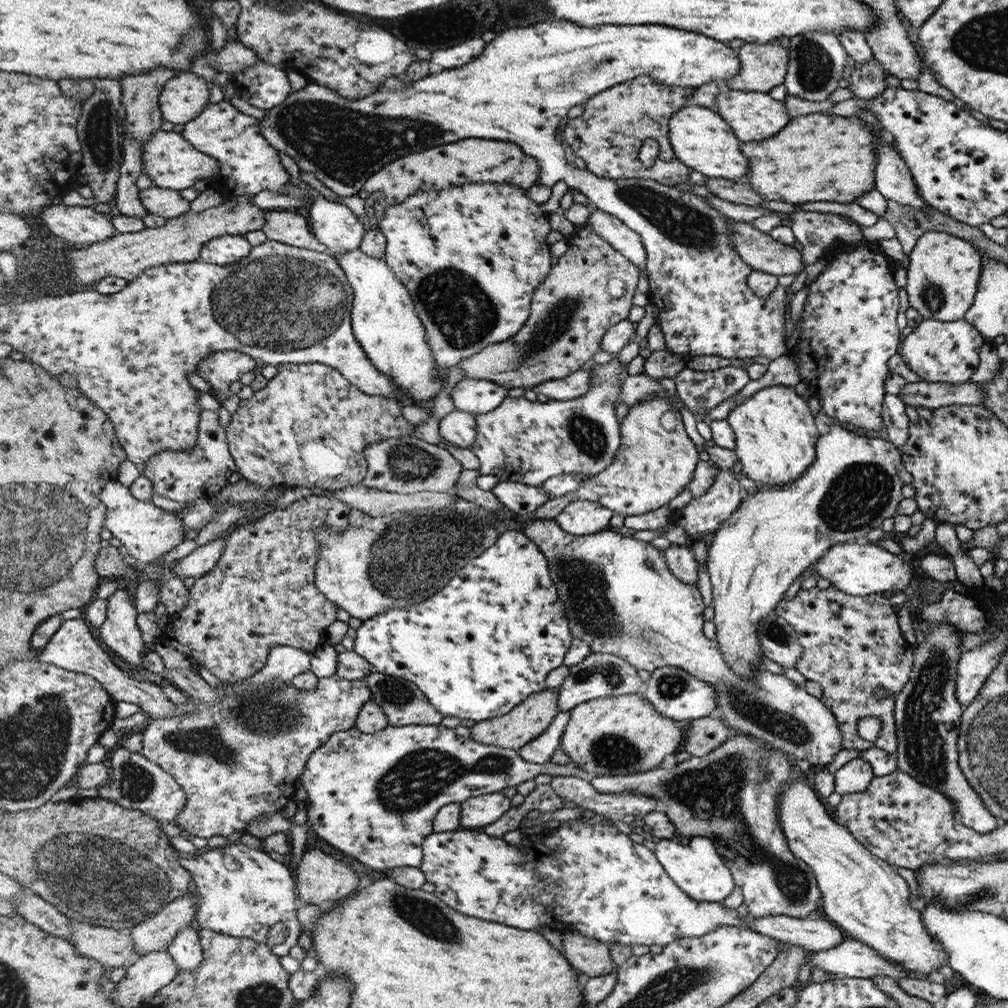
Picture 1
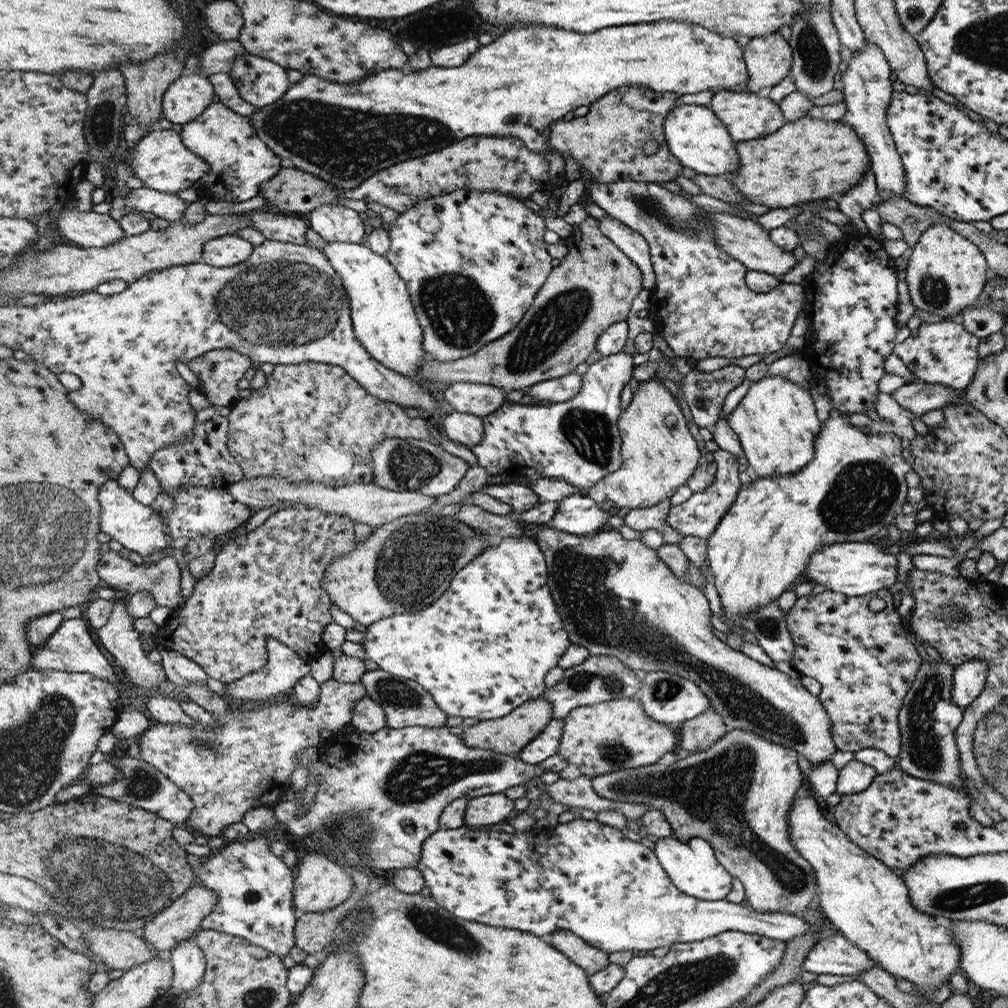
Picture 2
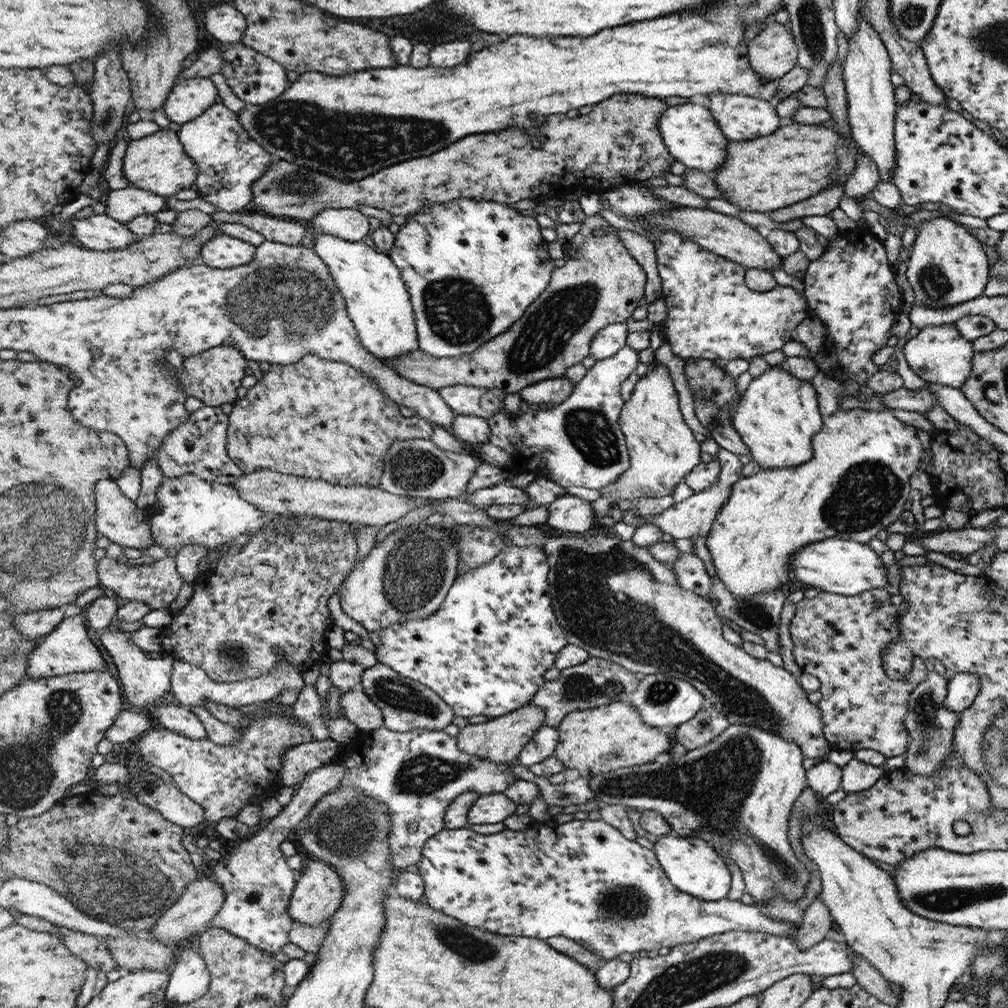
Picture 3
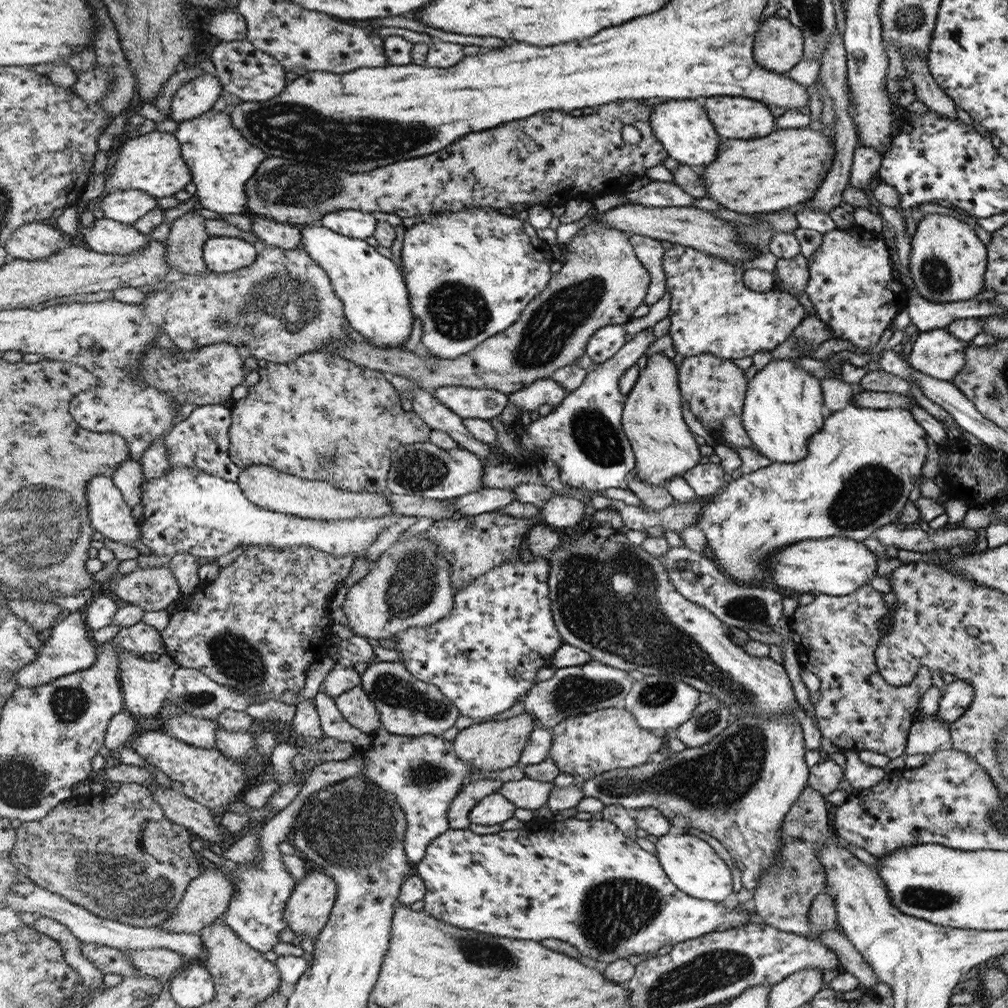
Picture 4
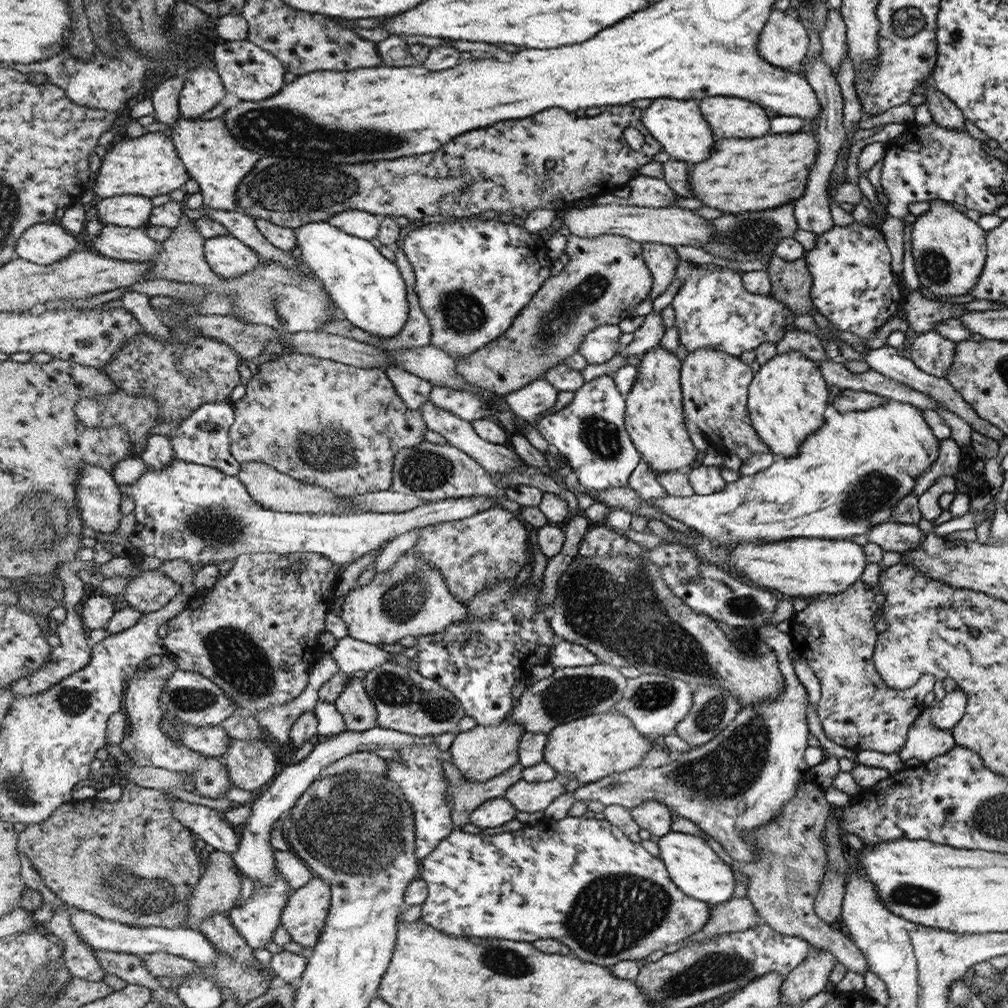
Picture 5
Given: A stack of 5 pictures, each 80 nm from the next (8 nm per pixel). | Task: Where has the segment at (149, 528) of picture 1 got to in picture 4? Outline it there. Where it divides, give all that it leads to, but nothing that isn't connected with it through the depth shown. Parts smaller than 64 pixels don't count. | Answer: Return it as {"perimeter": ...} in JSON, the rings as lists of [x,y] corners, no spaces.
{"perimeter":[[[98,475],[90,481],[90,511],[97,532],[112,541],[130,544],[144,538],[144,521],[134,518],[132,506],[126,504],[123,491],[115,479]]]}

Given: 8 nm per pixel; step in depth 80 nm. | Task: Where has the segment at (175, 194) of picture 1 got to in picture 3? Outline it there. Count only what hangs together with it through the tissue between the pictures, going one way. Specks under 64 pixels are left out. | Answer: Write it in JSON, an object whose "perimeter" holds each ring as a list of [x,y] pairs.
{"perimeter":[[[130,186],[109,194],[106,213],[120,222],[128,223],[143,214],[158,214],[171,209],[168,199],[150,190]]]}

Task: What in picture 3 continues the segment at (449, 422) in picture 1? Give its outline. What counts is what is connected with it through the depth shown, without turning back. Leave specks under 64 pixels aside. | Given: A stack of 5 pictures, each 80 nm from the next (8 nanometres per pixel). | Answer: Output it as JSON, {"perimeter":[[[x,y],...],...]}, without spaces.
{"perimeter":[[[456,414],[450,433],[468,448],[473,449],[478,445],[489,442],[491,427],[485,418]]]}

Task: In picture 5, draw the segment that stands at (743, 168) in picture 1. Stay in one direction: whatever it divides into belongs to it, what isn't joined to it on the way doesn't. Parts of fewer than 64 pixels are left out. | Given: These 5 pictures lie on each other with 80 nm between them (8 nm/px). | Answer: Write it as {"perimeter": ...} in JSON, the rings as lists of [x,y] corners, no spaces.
{"perimeter":[[[660,97],[654,99],[643,110],[642,121],[645,129],[661,143],[671,159],[690,165],[700,164],[704,158],[710,156],[710,150],[714,146],[714,134],[708,126],[708,122],[700,114],[701,107],[696,104],[696,99],[676,100]]]}

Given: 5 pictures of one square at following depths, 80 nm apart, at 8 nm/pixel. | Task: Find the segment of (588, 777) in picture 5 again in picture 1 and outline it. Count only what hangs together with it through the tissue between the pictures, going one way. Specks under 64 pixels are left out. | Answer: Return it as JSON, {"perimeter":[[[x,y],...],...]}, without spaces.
{"perimeter":[[[641,692],[596,698],[576,705],[569,710],[570,718],[565,726],[560,748],[580,769],[595,776],[628,776],[648,772],[682,744],[682,730],[676,726],[676,720],[662,715]]]}

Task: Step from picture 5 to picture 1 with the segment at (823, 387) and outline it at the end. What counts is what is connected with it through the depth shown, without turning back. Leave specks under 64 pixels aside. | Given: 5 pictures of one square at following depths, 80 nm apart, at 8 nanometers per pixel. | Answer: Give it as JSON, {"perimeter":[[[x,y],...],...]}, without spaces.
{"perimeter":[[[770,385],[752,393],[725,418],[736,439],[734,452],[742,464],[741,472],[758,485],[788,485],[798,480],[817,457],[817,422],[805,397],[793,387]]]}

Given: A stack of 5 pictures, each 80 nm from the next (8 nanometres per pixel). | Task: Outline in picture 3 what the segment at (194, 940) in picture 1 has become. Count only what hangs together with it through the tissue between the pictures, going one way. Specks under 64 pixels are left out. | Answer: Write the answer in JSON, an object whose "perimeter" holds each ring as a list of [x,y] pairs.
{"perimeter":[[[195,947],[178,948],[177,961],[167,999],[176,1004],[186,1005],[204,997],[210,987],[210,974],[203,956]]]}

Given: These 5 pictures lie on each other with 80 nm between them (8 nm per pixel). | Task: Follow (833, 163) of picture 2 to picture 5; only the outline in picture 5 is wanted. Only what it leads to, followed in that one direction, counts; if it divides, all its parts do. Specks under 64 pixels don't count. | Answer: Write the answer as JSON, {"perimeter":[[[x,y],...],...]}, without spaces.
{"perimeter":[[[812,133],[766,134],[754,140],[720,140],[708,162],[690,165],[689,188],[705,206],[732,214],[792,203],[806,193],[820,145]]]}

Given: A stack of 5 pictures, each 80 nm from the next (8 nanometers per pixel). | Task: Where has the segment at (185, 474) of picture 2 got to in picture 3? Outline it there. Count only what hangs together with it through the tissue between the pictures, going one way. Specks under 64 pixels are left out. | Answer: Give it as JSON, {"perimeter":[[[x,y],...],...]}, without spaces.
{"perimeter":[[[204,405],[199,410],[196,410],[193,412],[187,422],[184,422],[184,424],[180,425],[178,429],[175,430],[174,433],[171,434],[170,437],[167,438],[166,441],[164,441],[163,448],[159,450],[158,452],[158,458],[159,463],[162,469],[164,469],[164,472],[166,473],[167,478],[178,478],[178,477],[184,477],[187,476],[187,474],[191,474],[200,478],[203,478],[204,480],[210,481],[210,482],[217,482],[220,484],[225,485],[232,485],[234,482],[238,480],[238,478],[243,476],[243,469],[230,457],[230,454],[228,453],[228,446],[227,446],[227,434],[230,430],[230,415],[225,414],[220,407],[217,406],[206,406]]]}

